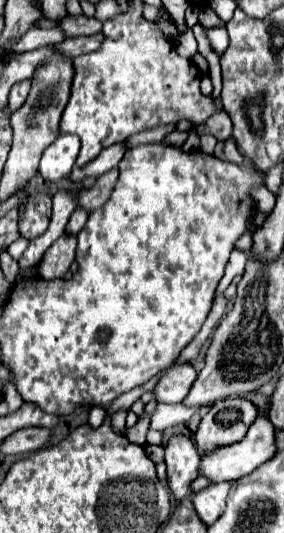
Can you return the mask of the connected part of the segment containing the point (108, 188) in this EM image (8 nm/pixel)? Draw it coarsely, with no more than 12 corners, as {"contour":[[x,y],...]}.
{"contour":[[117,168],[97,178],[81,190],[79,206],[87,212],[109,200],[117,182]]}

